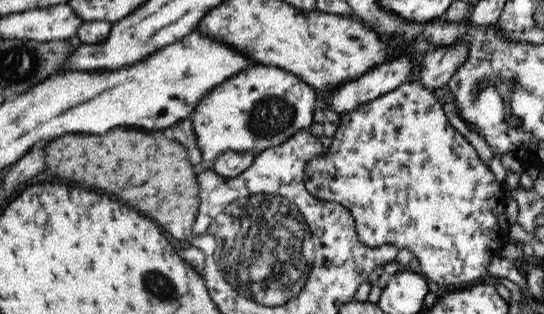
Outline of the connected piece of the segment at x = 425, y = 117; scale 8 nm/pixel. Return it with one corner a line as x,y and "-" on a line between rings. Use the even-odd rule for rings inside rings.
417,80
405,82
397,89
391,90
389,93
383,94
369,103
357,105
353,111
349,113
339,113
339,122
337,123
337,132
332,137
331,147
326,149
326,153
311,159
307,165
303,175
303,182
306,189
315,198
325,202
335,202
345,206
355,220
357,226
357,237
370,249
378,248
380,245
394,245
399,249
409,249
413,258
417,258
421,265
423,276
429,280
435,281
439,286
444,286
449,290
463,289
474,285
477,279
481,279
483,275
488,274
488,266
491,259
500,255
501,250
509,241
510,223
505,217
505,208
507,196
503,191
503,185
497,181
489,165
483,162
473,145
453,128
449,122
443,104
435,98
433,89
423,87

